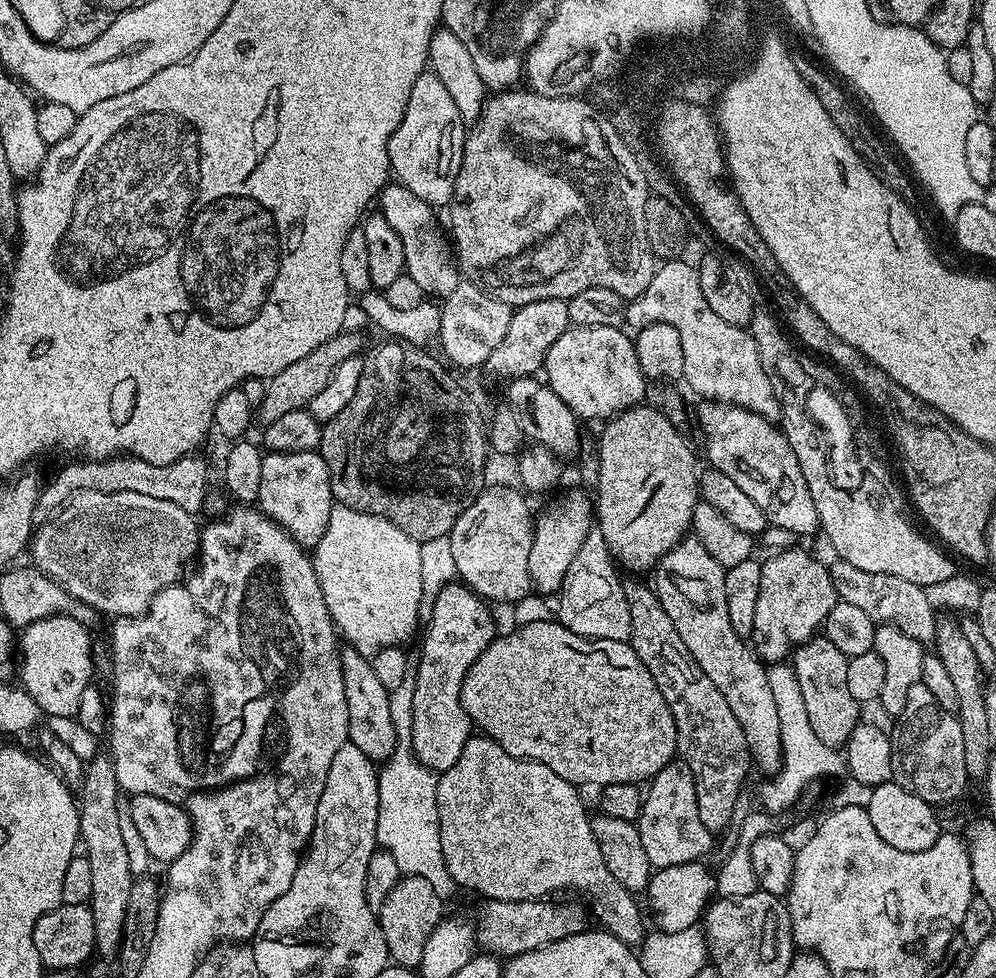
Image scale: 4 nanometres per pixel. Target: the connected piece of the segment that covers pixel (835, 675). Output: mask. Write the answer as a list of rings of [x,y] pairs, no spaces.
[[[817,634],[805,644],[801,644],[790,656],[790,667],[798,678],[798,686],[802,690],[802,702],[806,702],[806,714],[810,717],[810,727],[814,729],[814,734],[818,734],[818,738],[822,738],[822,742],[826,742],[826,746],[830,746],[833,750],[845,747],[851,732],[862,720],[861,705],[850,694],[846,683],[848,661],[849,657],[844,656],[842,650],[838,650],[838,646],[834,646],[834,642],[830,642],[823,634]]]

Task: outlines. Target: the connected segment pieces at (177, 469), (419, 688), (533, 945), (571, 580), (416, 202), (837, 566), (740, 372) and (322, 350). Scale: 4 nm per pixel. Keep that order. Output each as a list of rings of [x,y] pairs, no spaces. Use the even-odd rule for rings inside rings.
[[[127,454],[109,456],[106,460],[76,458],[68,463],[72,464],[58,469],[56,477],[41,487],[40,497],[34,506],[33,525],[46,523],[69,498],[82,490],[102,490],[102,494],[147,494],[150,498],[162,498],[162,502],[174,502],[174,506],[182,506],[182,510],[193,514],[199,513],[199,508],[203,509],[206,504],[204,490],[208,486],[208,464],[200,454],[183,456],[166,466],[154,466],[142,458]]]
[[[463,582],[446,585],[431,604],[428,629],[420,644],[420,661],[414,664],[412,749],[422,766],[439,774],[458,762],[462,746],[466,746],[469,736],[473,735],[472,719],[466,714],[460,697],[462,682],[482,650],[496,639],[498,629],[488,609],[491,607]]]
[[[551,899],[519,900],[489,900],[480,912],[480,921],[475,921],[477,945],[485,953],[495,954],[500,958],[520,956],[523,952],[547,948],[555,940],[561,940],[573,932],[585,931],[584,912],[576,904],[552,905]]]
[[[599,525],[590,527],[586,539],[577,554],[574,554],[558,591],[558,613],[556,618],[568,630],[582,637],[596,640],[629,641],[631,617],[626,601],[623,577],[608,548],[605,535]]]
[[[392,182],[385,187],[378,197],[379,215],[390,222],[390,226],[398,234],[404,247],[404,271],[429,297],[445,298],[458,289],[462,281],[462,273],[458,261],[450,247],[449,237],[440,229],[436,221],[433,205],[422,202],[418,194],[410,194],[398,182]]]
[[[839,558],[833,561],[828,573],[834,582],[837,601],[860,607],[864,613],[870,614],[877,625],[892,624],[910,634],[910,638],[919,644],[928,646],[935,641],[938,612],[926,602],[926,594],[919,584],[906,582],[906,578],[897,578],[894,574],[874,574],[874,570],[861,570],[859,566],[850,566],[850,562]]]
[[[684,258],[663,261],[654,278],[650,278],[650,286],[627,301],[624,324],[632,330],[658,322],[674,326],[682,342],[683,383],[688,383],[705,401],[733,404],[735,408],[745,408],[775,421],[780,415],[778,398],[770,386],[770,378],[766,378],[762,370],[754,338],[748,328],[734,326],[710,310],[710,302],[706,302],[702,295],[702,282],[698,282],[696,270],[697,265],[687,264]]]
[[[341,330],[334,338],[322,342],[318,350],[310,350],[306,358],[298,358],[298,362],[286,366],[286,370],[278,370],[278,374],[268,377],[264,386],[265,396],[258,405],[258,420],[261,425],[265,426],[275,422],[292,410],[307,409],[314,397],[326,387],[326,382],[330,382],[339,364],[346,362],[346,358],[361,355],[359,334],[348,331]]]

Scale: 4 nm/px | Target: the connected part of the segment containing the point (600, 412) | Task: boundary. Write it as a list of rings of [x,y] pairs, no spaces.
[[[569,326],[562,338],[550,346],[544,359],[543,375],[554,394],[558,394],[581,421],[604,422],[643,401],[640,399],[650,384],[638,366],[633,337],[627,334],[623,327]]]

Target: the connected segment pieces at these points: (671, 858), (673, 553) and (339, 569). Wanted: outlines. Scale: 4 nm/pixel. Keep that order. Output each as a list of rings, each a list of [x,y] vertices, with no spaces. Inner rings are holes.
[[[674,758],[662,766],[647,788],[643,793],[644,805],[640,811],[638,827],[646,858],[652,863],[653,869],[699,861],[704,857],[702,855],[711,848],[713,850],[714,834],[706,830],[706,826],[702,826],[702,818],[698,818],[694,782],[683,760]]]
[[[685,538],[674,545],[656,565],[654,591],[660,599],[662,610],[666,610],[670,622],[674,622],[675,628],[678,629],[682,642],[686,642],[686,650],[690,650],[690,654],[694,654],[694,662],[702,666],[702,674],[706,674],[706,678],[710,678],[710,682],[714,682],[714,686],[722,690],[722,698],[730,702],[730,710],[734,710],[734,718],[738,718],[746,734],[753,765],[768,772],[764,774],[775,774],[780,771],[782,762],[782,730],[778,730],[778,706],[774,706],[774,694],[770,691],[765,665],[746,643],[745,637],[738,635],[734,626],[730,626],[725,571],[721,564],[710,558],[706,546],[702,546],[694,538]]]
[[[333,505],[330,514],[330,520],[327,522],[326,532],[322,536],[322,541],[313,549],[312,557],[315,566],[315,574],[319,585],[322,587],[323,600],[326,602],[327,610],[331,615],[334,626],[337,631],[348,640],[347,644],[353,651],[356,651],[365,658],[374,656],[382,648],[402,646],[406,644],[414,634],[418,626],[418,616],[420,614],[420,604],[424,602],[424,587],[422,586],[422,556],[421,541],[410,538],[408,534],[399,530],[388,519],[378,518],[376,515],[368,515],[365,512],[356,511],[353,508],[344,505]]]

